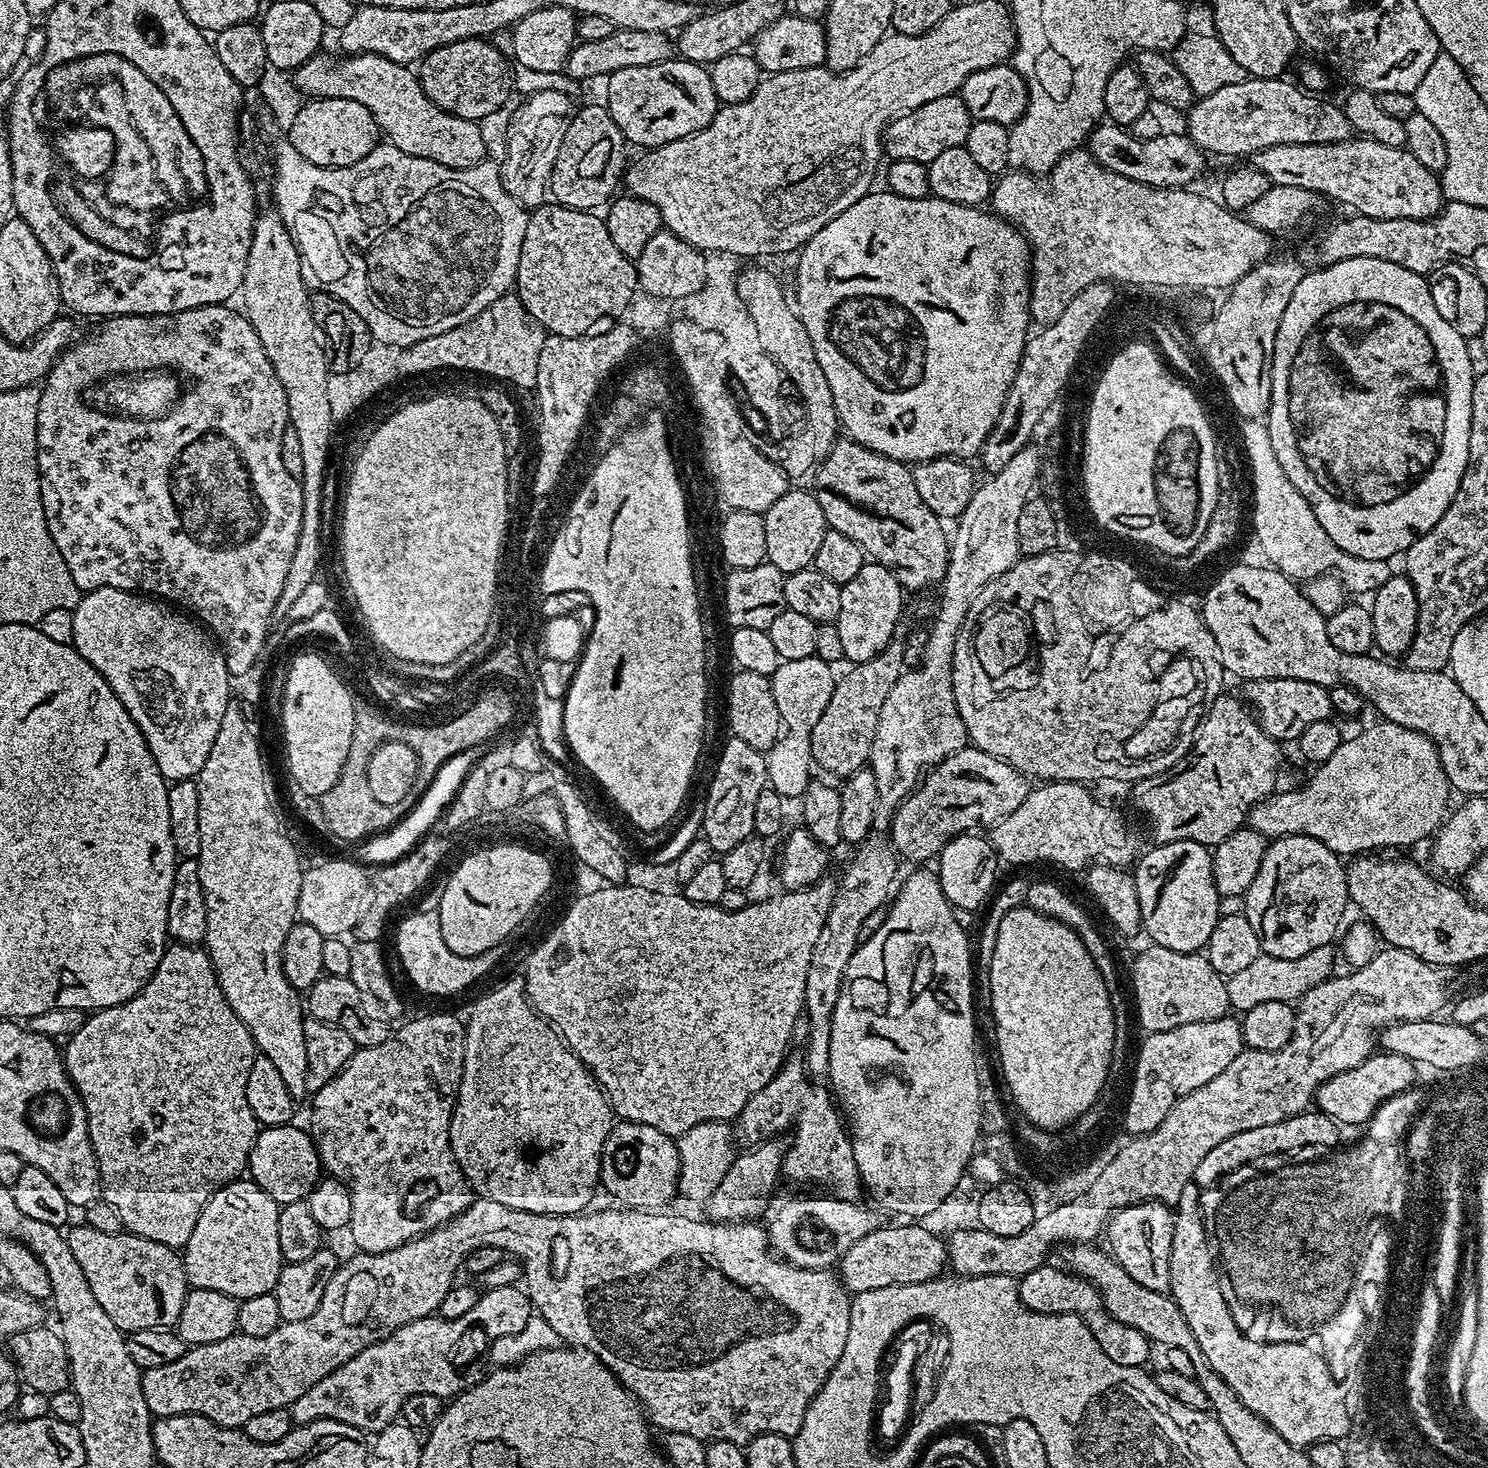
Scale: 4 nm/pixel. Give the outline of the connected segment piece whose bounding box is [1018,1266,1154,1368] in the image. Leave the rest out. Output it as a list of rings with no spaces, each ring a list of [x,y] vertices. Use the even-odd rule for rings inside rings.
[[[1051,1266],[1035,1268],[1030,1270],[1030,1274],[1019,1277],[1020,1302],[1031,1312],[1041,1312],[1043,1316],[1046,1314],[1057,1316],[1063,1312],[1081,1316],[1085,1326],[1092,1331],[1094,1338],[1100,1343],[1100,1349],[1104,1351],[1106,1358],[1114,1358],[1118,1366],[1144,1368],[1147,1365],[1148,1355],[1154,1351],[1150,1341],[1138,1330],[1114,1319],[1105,1310],[1100,1291],[1091,1282],[1071,1270],[1060,1268],[1051,1268]]]

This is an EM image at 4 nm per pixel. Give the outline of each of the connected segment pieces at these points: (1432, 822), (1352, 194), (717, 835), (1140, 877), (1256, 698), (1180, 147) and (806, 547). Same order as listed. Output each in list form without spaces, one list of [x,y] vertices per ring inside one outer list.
[[[1379,722],[1373,728],[1368,728],[1365,732],[1360,732],[1356,737],[1346,738],[1338,746],[1338,750],[1334,750],[1333,756],[1325,764],[1319,765],[1315,769],[1316,772],[1309,778],[1308,784],[1301,786],[1297,792],[1283,792],[1277,790],[1271,796],[1267,796],[1264,800],[1258,802],[1248,811],[1247,827],[1253,828],[1256,832],[1260,832],[1265,838],[1279,838],[1282,836],[1309,836],[1318,842],[1322,842],[1322,846],[1326,846],[1330,851],[1335,852],[1341,858],[1356,858],[1361,854],[1372,854],[1377,850],[1375,848],[1404,848],[1407,844],[1416,844],[1419,840],[1427,841],[1439,829],[1440,825],[1446,819],[1446,813],[1449,811],[1448,792],[1450,793],[1450,785],[1446,774],[1442,770],[1442,762],[1440,755],[1435,746],[1430,742],[1430,738],[1426,738],[1422,734],[1418,734],[1414,730],[1406,730],[1406,726],[1398,726],[1397,724],[1389,724],[1387,722]]]
[[[1353,138],[1351,140],[1343,140],[1342,142],[1330,142],[1329,144],[1279,144],[1278,146],[1270,146],[1261,152],[1255,152],[1250,157],[1251,167],[1262,170],[1262,174],[1266,174],[1266,178],[1270,178],[1273,184],[1281,184],[1282,186],[1302,186],[1302,190],[1310,190],[1311,192],[1319,192],[1321,197],[1337,200],[1340,204],[1349,204],[1353,213],[1369,216],[1370,218],[1406,218],[1407,220],[1428,220],[1431,216],[1435,216],[1441,208],[1444,207],[1446,201],[1444,199],[1444,191],[1440,189],[1440,181],[1437,173],[1426,170],[1426,166],[1422,166],[1422,162],[1418,162],[1418,158],[1414,158],[1414,154],[1410,154],[1407,148],[1395,148],[1394,146],[1384,146],[1378,141],[1367,138]]]
[[[732,736],[720,752],[716,773],[708,784],[708,797],[704,800],[704,832],[702,838],[710,842],[713,853],[723,854],[734,850],[738,842],[749,840],[754,834],[754,806],[758,794],[768,783],[765,753]]]
[[[1175,840],[1169,844],[1156,844],[1148,853],[1146,852],[1135,861],[1134,875],[1138,890],[1140,922],[1146,936],[1148,932],[1147,939],[1158,946],[1166,946],[1166,950],[1200,952],[1207,945],[1210,934],[1221,917],[1221,894],[1214,882],[1212,852],[1209,845],[1189,840]]]
[[[1274,678],[1273,680],[1245,680],[1242,687],[1243,699],[1254,713],[1260,729],[1277,742],[1295,742],[1302,730],[1313,722],[1322,722],[1333,715],[1328,689],[1314,682],[1302,682],[1294,678]]]
[[[1101,122],[1092,129],[1086,141],[1086,151],[1102,166],[1106,166],[1106,170],[1110,170],[1114,174],[1122,174],[1126,178],[1130,178],[1134,182],[1142,182],[1149,184],[1152,188],[1188,188],[1200,175],[1204,172],[1205,153],[1201,152],[1199,146],[1194,143],[1187,134],[1180,136],[1176,132],[1165,131],[1158,138],[1146,138],[1139,140],[1134,138],[1131,131],[1127,127],[1111,122]]]
[[[790,490],[786,494],[782,494],[782,498],[778,498],[778,502],[774,502],[774,506],[770,506],[770,510],[763,513],[763,517],[766,526],[767,563],[778,566],[778,570],[782,570],[786,574],[815,565],[818,546],[822,546],[822,538],[830,529],[822,514],[822,506],[818,506],[815,495],[811,491],[796,492],[796,490]]]

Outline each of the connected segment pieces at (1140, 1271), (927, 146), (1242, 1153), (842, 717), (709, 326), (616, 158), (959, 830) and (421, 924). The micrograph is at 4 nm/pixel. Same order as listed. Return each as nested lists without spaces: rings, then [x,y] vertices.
[[[1144,1200],[1140,1204],[1131,1204],[1112,1213],[1106,1229],[1107,1247],[1122,1270],[1126,1270],[1126,1274],[1130,1274],[1130,1278],[1134,1278],[1138,1286],[1167,1293],[1172,1287],[1172,1244],[1175,1229],[1176,1217],[1169,1205],[1159,1204],[1156,1200]]]
[[[959,94],[946,98],[934,98],[934,102],[926,102],[905,116],[898,116],[887,128],[884,129],[884,142],[882,145],[885,153],[889,152],[892,160],[909,160],[929,164],[942,150],[963,148],[966,134],[970,134],[972,125],[970,110],[962,102]]]
[[[1319,1110],[1301,1112],[1282,1122],[1274,1122],[1274,1126],[1258,1126],[1255,1130],[1242,1130],[1242,1134],[1234,1134],[1234,1138],[1226,1138],[1226,1142],[1218,1142],[1202,1162],[1198,1162],[1198,1170],[1194,1170],[1192,1179],[1195,1187],[1208,1188],[1219,1176],[1248,1164],[1251,1160],[1260,1160],[1263,1156],[1276,1156],[1279,1152],[1292,1152],[1295,1148],[1312,1148],[1321,1144],[1328,1148],[1340,1140],[1341,1129],[1337,1121],[1330,1119]]]
[[[898,632],[878,655],[849,667],[850,670],[837,679],[830,702],[811,734],[812,761],[818,768],[844,780],[867,765],[882,704],[905,669],[904,656],[905,635]]]
[[[726,251],[706,254],[707,282],[702,290],[687,296],[682,302],[685,317],[704,330],[721,333],[724,340],[731,344],[757,341],[757,327],[746,310],[745,303],[737,292],[736,277],[742,270],[742,258]]]
[[[603,103],[588,104],[585,108],[583,105],[570,122],[570,130],[566,130],[562,150],[558,150],[558,158],[554,162],[550,192],[555,203],[565,204],[568,208],[603,209],[621,187],[629,163],[628,151],[630,148],[622,130],[607,107]]]
[[[971,746],[959,748],[936,765],[909,792],[892,815],[890,843],[901,857],[928,860],[939,857],[944,843],[973,830],[991,829],[1026,802],[1030,780],[1014,766]]]
[[[439,911],[412,912],[396,928],[396,952],[400,955],[400,964],[412,984],[420,992],[428,996],[456,996],[476,984],[500,959],[506,950],[504,944],[490,946],[477,956],[454,954],[450,946],[446,946],[446,938],[442,938]]]

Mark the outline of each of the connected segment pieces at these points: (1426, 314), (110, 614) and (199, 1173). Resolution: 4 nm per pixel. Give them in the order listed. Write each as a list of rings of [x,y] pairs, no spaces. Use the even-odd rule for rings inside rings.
[[[1350,258],[1343,260],[1337,264],[1329,264],[1321,267],[1320,272],[1309,271],[1303,278],[1302,282],[1298,282],[1298,286],[1294,290],[1294,298],[1290,298],[1290,306],[1286,306],[1286,310],[1282,314],[1282,322],[1278,326],[1278,334],[1276,341],[1272,347],[1272,389],[1270,390],[1270,404],[1268,406],[1268,414],[1266,417],[1266,425],[1269,432],[1269,440],[1274,448],[1275,457],[1278,458],[1278,465],[1285,471],[1286,476],[1297,488],[1299,494],[1313,508],[1314,517],[1321,523],[1322,529],[1326,530],[1326,534],[1333,539],[1341,550],[1347,552],[1349,556],[1357,556],[1360,559],[1382,559],[1391,561],[1392,556],[1399,557],[1408,551],[1416,539],[1422,534],[1426,534],[1434,526],[1434,522],[1438,522],[1438,518],[1442,518],[1442,514],[1446,510],[1446,506],[1450,506],[1450,502],[1454,498],[1454,494],[1458,490],[1458,486],[1462,482],[1462,474],[1468,465],[1468,451],[1470,450],[1470,418],[1472,417],[1472,367],[1470,366],[1470,354],[1468,353],[1468,340],[1462,334],[1458,334],[1458,330],[1454,330],[1451,319],[1447,315],[1444,316],[1441,305],[1438,303],[1437,297],[1428,289],[1428,284],[1423,275],[1419,272],[1411,272],[1402,266],[1394,266],[1394,262],[1382,262],[1382,258]]]
[[[117,588],[85,592],[72,609],[72,647],[82,654],[82,658],[86,658],[86,662],[90,662],[90,666],[97,668],[114,694],[118,694],[130,718],[134,718],[136,725],[144,731],[150,754],[154,754],[158,770],[162,770],[165,780],[169,782],[199,776],[206,758],[210,758],[210,746],[214,746],[218,726],[222,726],[222,714],[226,714],[226,706],[230,702],[230,677],[223,651],[195,619],[179,614],[184,615],[143,594]]]
[[[169,943],[154,974],[144,983],[138,995],[118,1006],[93,1011],[82,1027],[74,1035],[67,1037],[65,1044],[68,1045],[63,1045],[62,1048],[64,1068],[72,1085],[78,1090],[88,1115],[88,1137],[92,1143],[92,1153],[96,1155],[100,1167],[103,1200],[114,1206],[114,1210],[118,1210],[120,1223],[127,1231],[142,1238],[150,1238],[150,1242],[162,1242],[162,1246],[184,1249],[186,1242],[190,1242],[190,1234],[194,1234],[194,1222],[198,1222],[198,1214],[202,1214],[206,1202],[210,1202],[210,1198],[219,1188],[231,1184],[247,1169],[258,1131],[254,1110],[250,1110],[250,1102],[246,1102],[246,1078],[250,1078],[250,1066],[254,1066],[258,1055],[256,1044],[252,1041],[250,1030],[246,1030],[238,1014],[234,1014],[234,1010],[226,1002],[218,986],[212,959],[203,947]]]

